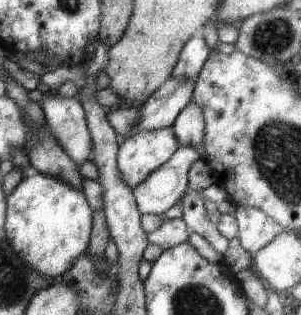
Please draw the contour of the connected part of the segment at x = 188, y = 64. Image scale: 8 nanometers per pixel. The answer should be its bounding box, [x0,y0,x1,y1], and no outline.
[171,33,208,79]

